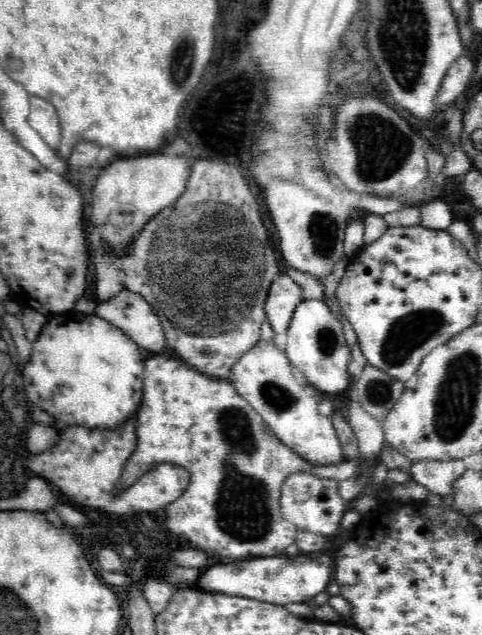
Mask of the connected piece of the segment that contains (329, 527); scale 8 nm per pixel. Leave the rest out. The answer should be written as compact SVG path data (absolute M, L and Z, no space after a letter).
M293 473L282 485L279 500L282 516L293 522L298 530L324 537L334 535L348 511L348 504L338 494L338 484L340 481L318 478L310 473Z

